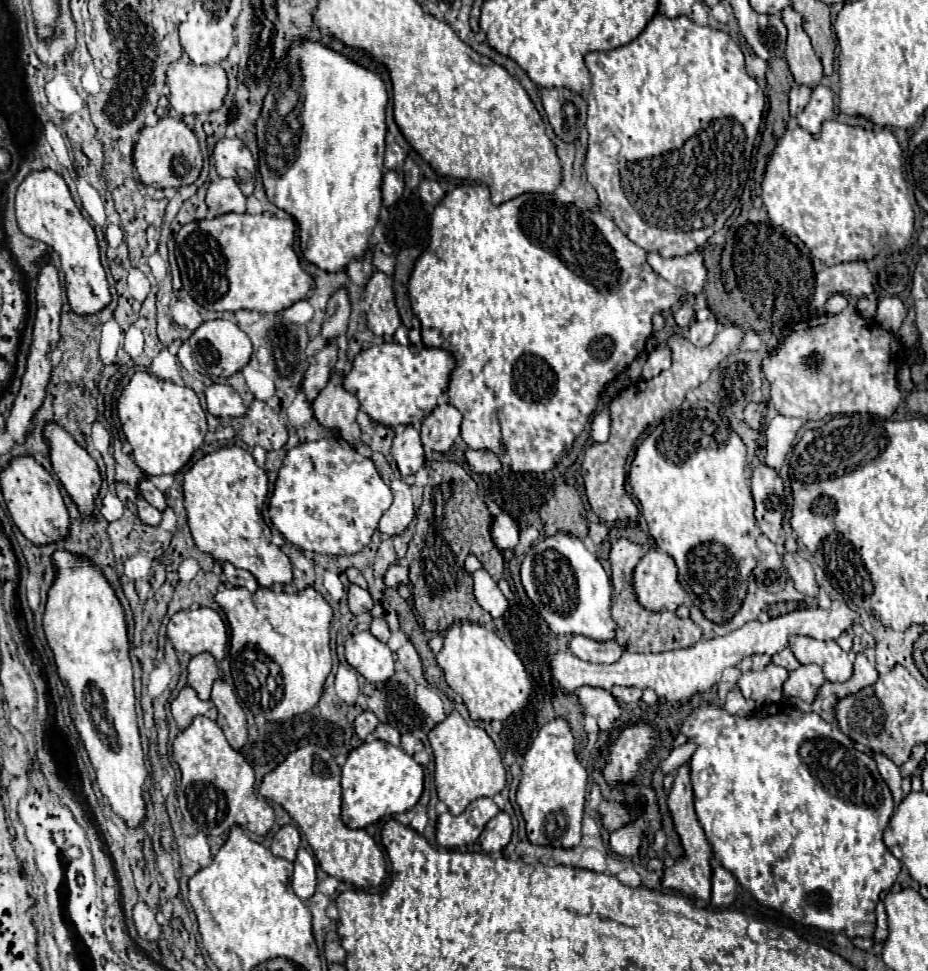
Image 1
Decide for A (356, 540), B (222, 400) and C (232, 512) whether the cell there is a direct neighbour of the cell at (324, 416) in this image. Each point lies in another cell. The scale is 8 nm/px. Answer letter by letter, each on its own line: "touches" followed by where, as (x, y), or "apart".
A: touches (344, 440)
B: apart
C: apart

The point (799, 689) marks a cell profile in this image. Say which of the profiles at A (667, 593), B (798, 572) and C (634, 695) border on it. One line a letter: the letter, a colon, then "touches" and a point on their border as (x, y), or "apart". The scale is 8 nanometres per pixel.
A: apart
B: apart
C: apart

